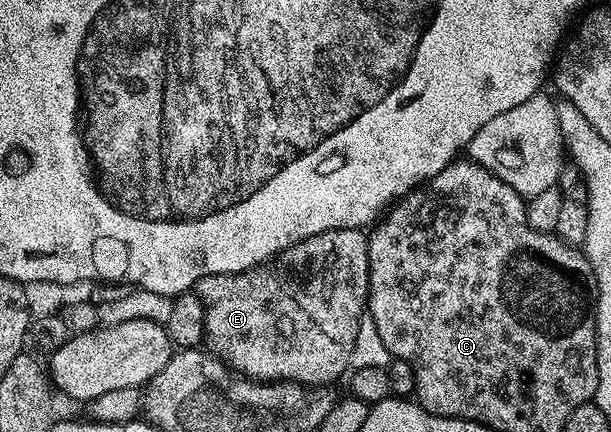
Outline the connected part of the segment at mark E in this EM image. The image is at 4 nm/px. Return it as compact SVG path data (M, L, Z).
M360 228L337 229L317 233L289 249L285 249L275 258L266 263L250 267L247 271L233 273L232 275L207 275L196 283L193 291L199 296L201 305L205 309L205 343L214 354L218 355L232 371L247 376L248 379L260 381L286 381L289 383L301 383L312 389L324 385L332 385L348 370L351 354L353 353L353 341L357 341L357 329L359 323L365 317L367 306L367 290L369 289L369 249L367 248L367 235Z

